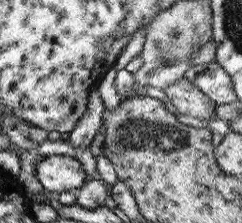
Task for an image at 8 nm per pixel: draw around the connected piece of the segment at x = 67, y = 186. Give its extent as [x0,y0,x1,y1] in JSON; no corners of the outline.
[35,155,88,194]

